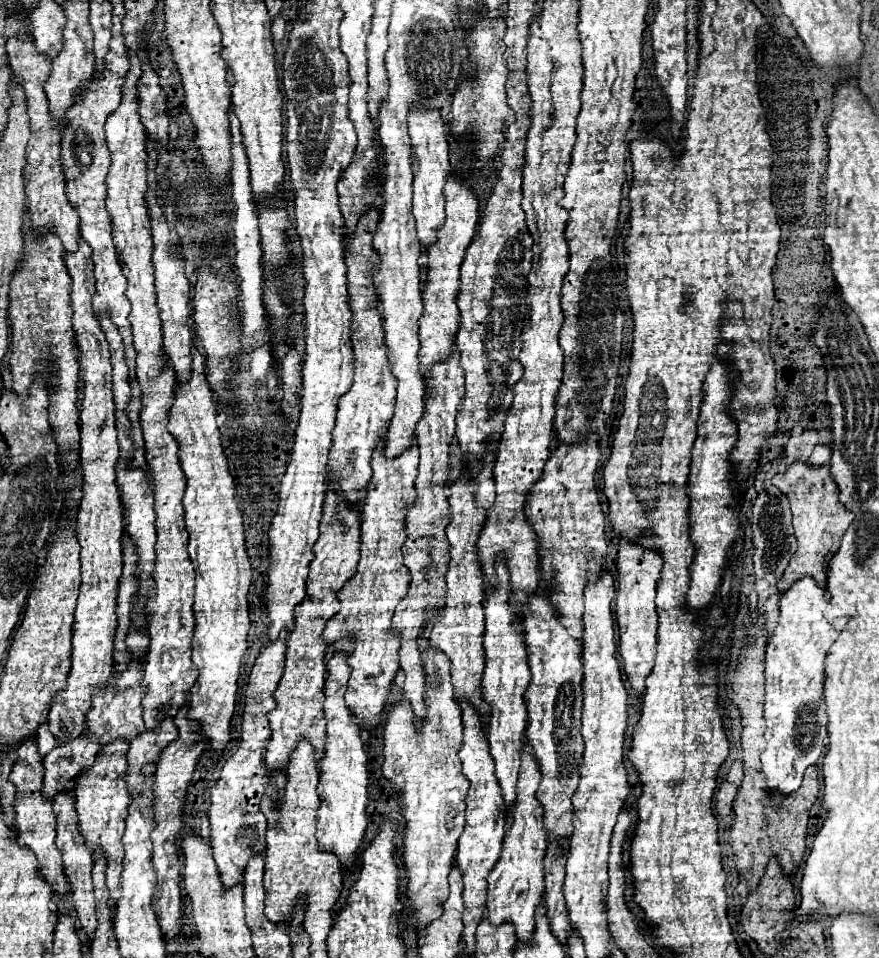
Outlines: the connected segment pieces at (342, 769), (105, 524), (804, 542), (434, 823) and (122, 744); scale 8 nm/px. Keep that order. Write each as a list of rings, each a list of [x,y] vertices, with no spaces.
[[[348,635],[334,643],[334,653],[326,659],[328,675],[324,685],[324,715],[326,715],[326,749],[324,759],[320,759],[320,809],[318,809],[318,843],[326,851],[338,855],[344,867],[352,867],[356,851],[366,831],[366,805],[368,805],[368,755],[364,749],[364,741],[360,739],[360,725],[356,723],[354,713],[348,709],[344,701],[344,693],[348,689],[350,679],[350,653],[354,651],[354,637]]]
[[[78,237],[78,251],[64,253],[64,263],[72,277],[72,325],[82,351],[80,377],[84,381],[84,399],[80,411],[80,461],[84,467],[84,497],[78,509],[82,585],[72,625],[72,659],[66,685],[56,693],[56,703],[48,715],[50,731],[58,741],[62,741],[62,737],[78,737],[78,733],[82,733],[86,713],[90,711],[90,693],[94,691],[94,685],[102,685],[102,681],[106,681],[114,669],[112,649],[116,635],[116,597],[122,575],[122,509],[118,509],[118,491],[114,489],[114,461],[118,461],[118,443],[114,429],[112,365],[108,343],[92,307],[96,281],[90,245]]]
[[[794,461],[788,465],[788,469],[772,479],[772,483],[788,497],[790,509],[792,509],[792,525],[794,535],[798,541],[798,551],[794,553],[792,561],[788,563],[782,579],[778,581],[778,591],[786,589],[786,585],[794,583],[798,577],[812,575],[826,583],[826,569],[834,553],[838,551],[838,545],[842,541],[842,535],[846,533],[848,525],[854,521],[854,513],[848,511],[840,503],[840,489],[836,481],[830,475],[830,465],[812,465],[806,461]]]
[[[420,637],[418,643],[422,651],[424,679],[426,679],[426,691],[424,691],[426,719],[418,729],[414,723],[414,711],[406,699],[400,699],[398,703],[390,705],[384,725],[384,765],[382,765],[384,777],[390,779],[394,785],[392,791],[400,793],[402,813],[406,819],[406,831],[404,831],[404,865],[408,869],[406,893],[416,911],[416,921],[414,921],[416,931],[420,931],[426,923],[440,917],[442,911],[440,903],[448,897],[448,871],[454,863],[456,841],[462,835],[464,809],[466,809],[464,799],[468,793],[468,781],[462,775],[462,763],[458,761],[458,745],[462,745],[462,717],[460,717],[460,705],[454,699],[454,687],[450,683],[450,659],[444,653],[438,653],[438,649],[428,639]]]
[[[122,737],[106,743],[96,755],[94,763],[86,771],[82,771],[74,783],[74,797],[78,801],[78,821],[82,825],[82,835],[86,837],[86,845],[90,845],[90,851],[102,849],[108,859],[106,883],[110,889],[112,907],[116,905],[116,899],[118,899],[118,881],[122,873],[122,841],[120,839],[122,839],[126,809],[130,805],[128,773],[126,773],[128,749],[130,749],[130,743]]]

